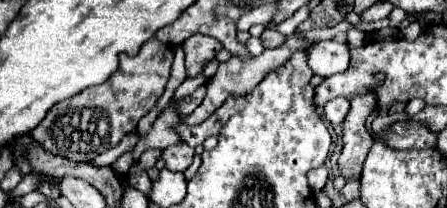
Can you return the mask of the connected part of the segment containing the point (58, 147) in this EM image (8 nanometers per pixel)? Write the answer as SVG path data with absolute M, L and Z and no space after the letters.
M151 38L143 44L141 52L135 58L121 54L119 68L113 78L55 104L43 118L43 122L31 132L31 136L37 138L37 142L51 154L75 162L93 162L101 152L117 146L117 142L125 134L133 132L137 128L137 122L153 110L169 80L171 62L173 50L169 48L167 58L167 44Z

